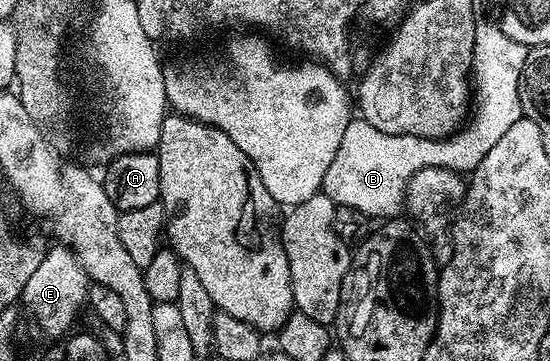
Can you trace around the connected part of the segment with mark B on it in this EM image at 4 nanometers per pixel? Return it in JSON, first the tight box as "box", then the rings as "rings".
{"box":[321,20,528,219],"rings":[[[485,20],[476,24],[474,41],[474,68],[472,71],[472,113],[458,133],[448,138],[421,138],[411,134],[389,134],[372,128],[365,118],[351,117],[341,137],[340,148],[324,172],[321,193],[327,194],[339,207],[359,210],[374,218],[385,219],[401,211],[406,197],[406,183],[425,166],[443,166],[455,172],[473,172],[488,156],[489,150],[523,118],[518,85],[524,68],[528,47],[512,40],[501,25]]]}

